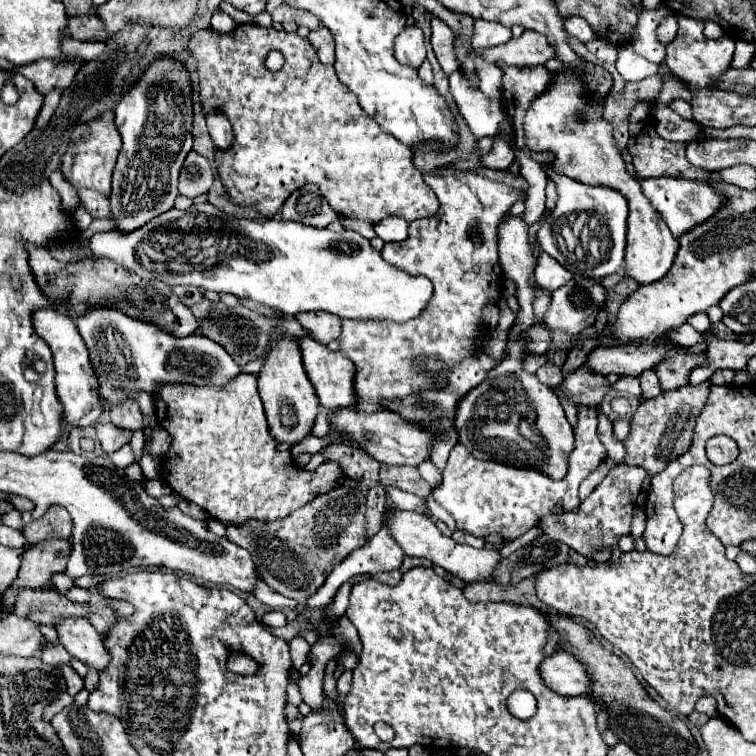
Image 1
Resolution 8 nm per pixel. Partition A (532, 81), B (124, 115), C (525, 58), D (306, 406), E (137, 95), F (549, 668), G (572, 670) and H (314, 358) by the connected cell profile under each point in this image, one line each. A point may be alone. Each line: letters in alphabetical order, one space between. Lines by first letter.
A
B E
C
D
F G
H

